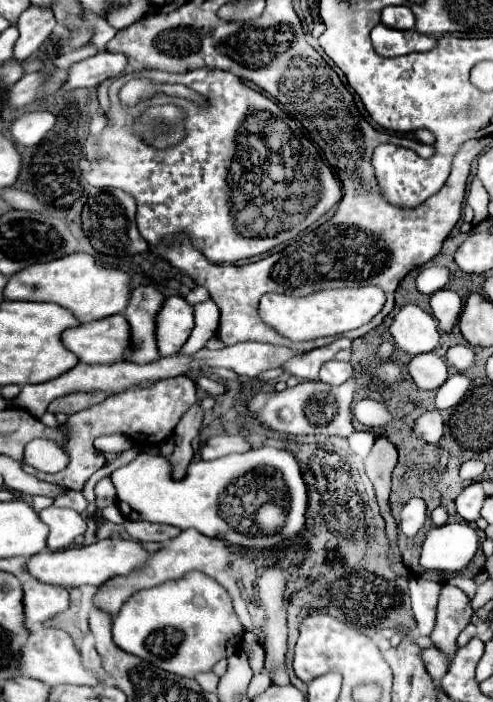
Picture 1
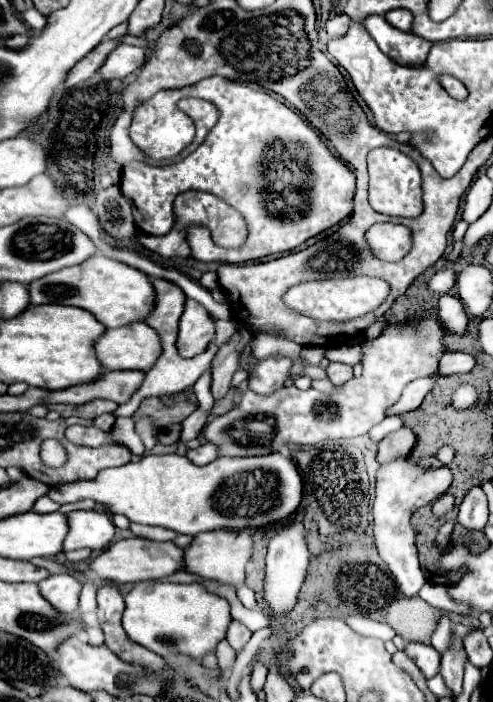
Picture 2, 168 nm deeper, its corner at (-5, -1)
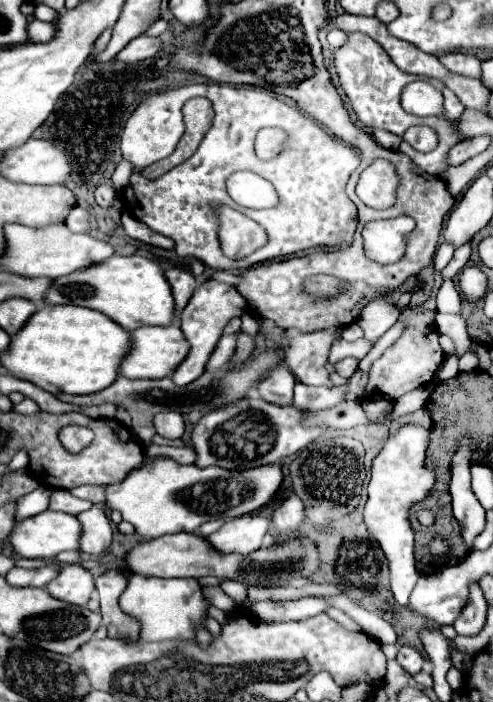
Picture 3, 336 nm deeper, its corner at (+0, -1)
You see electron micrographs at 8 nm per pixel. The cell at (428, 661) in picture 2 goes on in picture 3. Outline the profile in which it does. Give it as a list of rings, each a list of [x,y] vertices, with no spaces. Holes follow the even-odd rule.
[[[401,646],[399,654],[397,654],[397,662],[409,672],[409,674],[417,674],[419,670],[423,670],[425,660],[421,656],[419,650],[415,650],[413,646]]]

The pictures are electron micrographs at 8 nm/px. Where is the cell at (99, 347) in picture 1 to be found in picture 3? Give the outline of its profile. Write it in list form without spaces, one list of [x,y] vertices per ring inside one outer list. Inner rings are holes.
[[[177,324],[137,328],[135,332],[131,332],[131,336],[133,336],[133,348],[121,364],[121,374],[127,378],[151,378],[151,380],[165,378],[173,374],[189,354],[189,342],[185,340]]]

